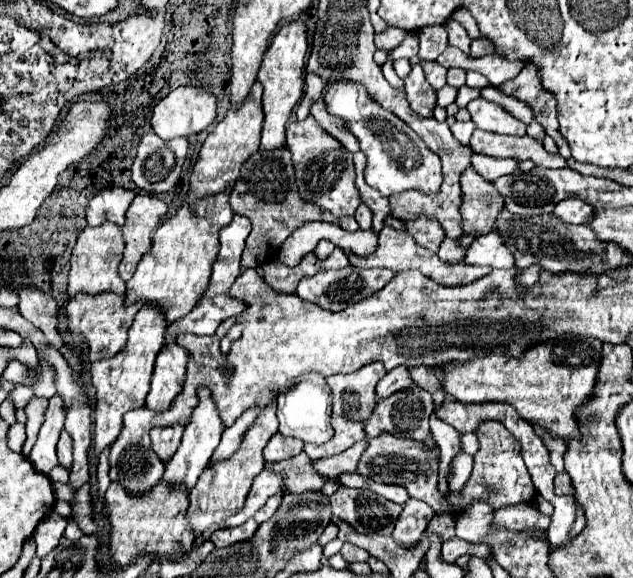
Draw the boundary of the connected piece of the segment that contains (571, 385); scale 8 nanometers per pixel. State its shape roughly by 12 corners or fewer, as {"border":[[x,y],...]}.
{"border":[[562,335],[522,357],[434,365],[462,403],[502,401],[578,437],[602,341]]}

